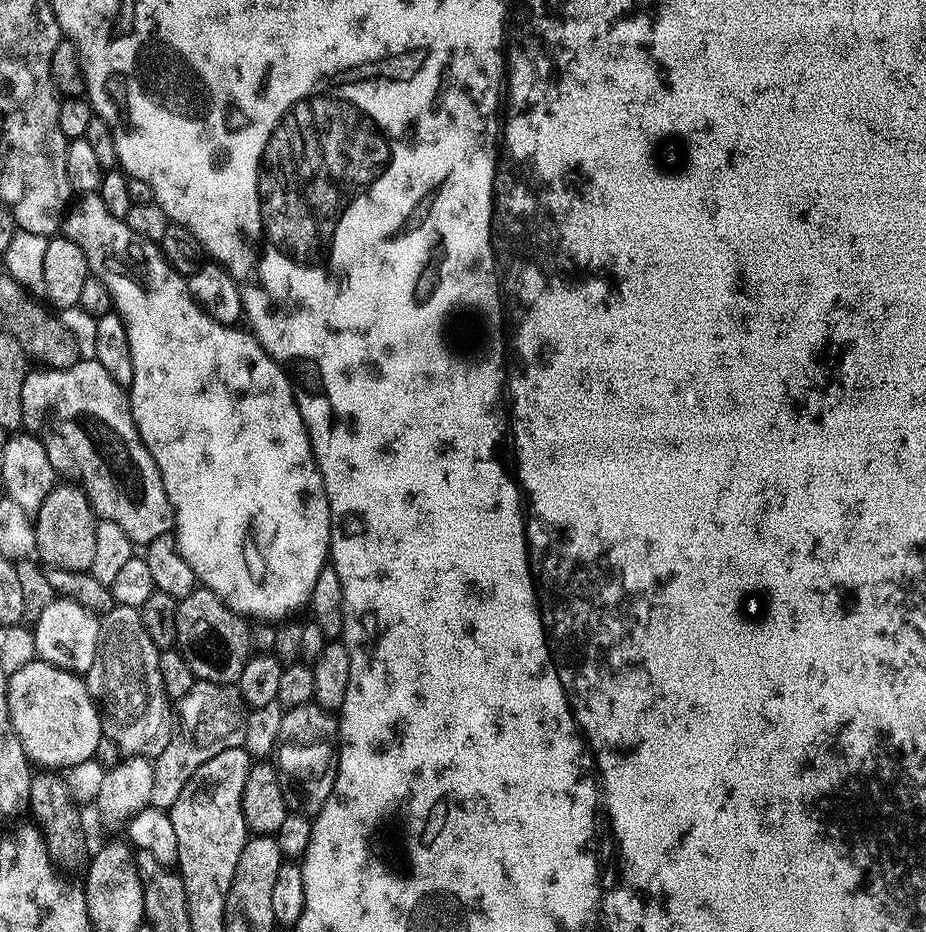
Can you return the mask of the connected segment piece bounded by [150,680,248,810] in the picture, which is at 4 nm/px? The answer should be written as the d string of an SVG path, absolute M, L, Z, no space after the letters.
M197 680L190 694L186 694L178 701L178 723L172 733L171 742L166 746L166 750L162 750L160 756L155 757L152 766L154 786L150 789L151 807L170 810L178 794L182 794L182 786L186 786L186 782L196 773L198 766L210 762L210 758L214 758L214 754L222 754L222 750L241 747L246 738L247 721L246 705L236 684L215 684Z

